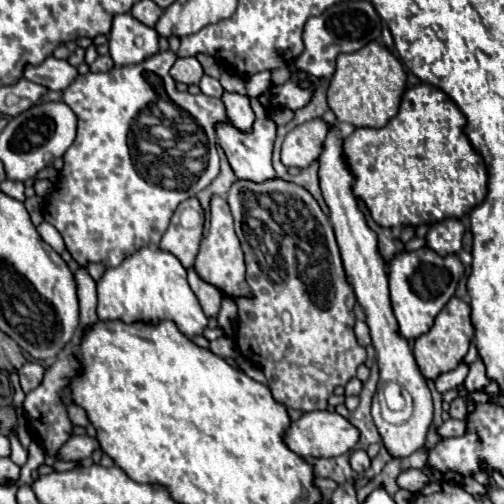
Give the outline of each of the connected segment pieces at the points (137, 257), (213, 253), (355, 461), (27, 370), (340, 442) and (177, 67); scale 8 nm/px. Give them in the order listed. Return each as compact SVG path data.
M148 246L124 258L120 266L108 268L98 280L98 318L122 320L128 324L136 320L172 320L178 330L188 338L202 334L202 330L208 326L208 318L196 294L188 286L186 268L180 264L180 260L170 252L164 252L160 248L152 250Z
M220 196L212 198L212 204L210 204L210 232L208 232L206 238L202 238L200 252L196 256L194 268L196 268L196 272L200 274L202 280L216 286L220 292L224 292L224 296L228 296L228 298L250 296L248 284L244 282L244 256L242 256L242 250L240 250L238 236L234 232L232 214L230 214L230 208L228 208L226 200L220 198Z
M354 450L354 452L350 454L350 466L352 466L354 472L362 474L364 470L370 468L370 458L368 458L368 454L366 454L364 450Z
M28 362L20 368L20 386L28 394L30 390L40 386L40 380L44 378L44 368L36 362Z
M308 412L302 414L298 420L292 420L290 426L284 430L286 446L296 452L300 458L334 458L340 454L350 452L358 442L358 430L340 414L336 412Z
M178 58L170 74L176 82L184 82L184 84L198 84L200 78L204 76L202 66L196 58Z

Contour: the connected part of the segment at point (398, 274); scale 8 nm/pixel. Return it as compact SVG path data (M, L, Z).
M420 248L414 252L408 250L396 252L388 262L388 282L390 282L392 310L398 320L398 334L406 340L426 334L434 322L434 316L456 294L462 276L464 268L458 254L440 256L430 248Z

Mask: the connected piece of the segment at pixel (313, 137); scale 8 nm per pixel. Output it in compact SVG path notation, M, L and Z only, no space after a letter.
M310 120L290 130L282 142L282 164L286 168L308 168L322 152L328 124L326 120Z

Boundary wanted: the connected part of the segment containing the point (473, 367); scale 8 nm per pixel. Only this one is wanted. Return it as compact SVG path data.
M478 358L476 362L472 362L472 364L470 364L470 372L468 372L468 376L466 376L466 382L464 382L466 390L482 390L482 388L486 388L490 382L492 382L492 380L486 376L484 362L482 362L480 358Z

